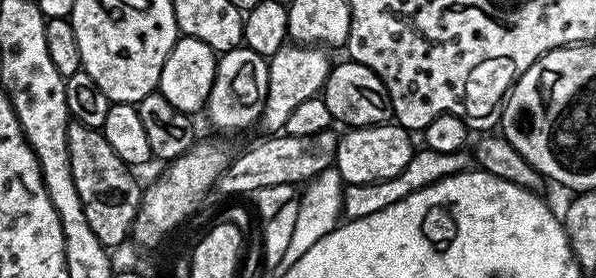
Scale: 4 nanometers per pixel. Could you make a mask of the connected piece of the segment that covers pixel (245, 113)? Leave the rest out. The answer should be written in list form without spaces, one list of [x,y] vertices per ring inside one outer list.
[[[240,46],[223,52],[218,60],[216,77],[204,111],[213,125],[228,131],[244,129],[261,118],[266,103],[269,62],[265,56],[254,50]]]

